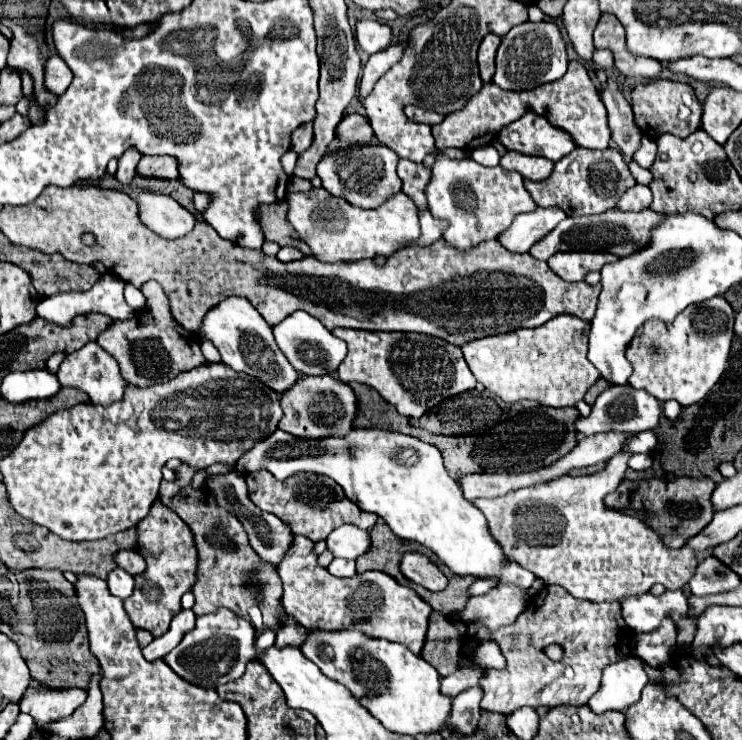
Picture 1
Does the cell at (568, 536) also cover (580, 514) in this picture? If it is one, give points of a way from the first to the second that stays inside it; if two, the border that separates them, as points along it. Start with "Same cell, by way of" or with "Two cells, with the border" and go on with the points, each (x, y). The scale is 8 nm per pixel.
Same cell, by way of (575, 524)

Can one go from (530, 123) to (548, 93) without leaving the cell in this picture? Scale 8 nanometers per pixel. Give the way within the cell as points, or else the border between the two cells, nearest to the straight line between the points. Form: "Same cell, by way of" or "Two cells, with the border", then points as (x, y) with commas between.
Two cells, with the border (495, 139), (505, 126), (512, 124), (527, 112), (534, 112), (539, 116), (547, 117), (547, 120), (553, 126), (563, 129), (570, 135)

